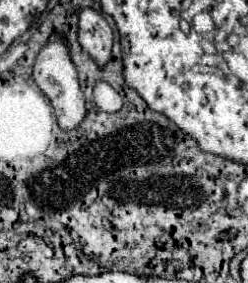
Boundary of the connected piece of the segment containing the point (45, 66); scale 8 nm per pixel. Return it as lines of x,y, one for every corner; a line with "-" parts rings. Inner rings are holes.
51,36
49,44
39,52
39,56
35,60
35,68
33,68
33,78
35,78
37,86
43,90
43,94
49,98
61,130
77,128
81,124
81,120
85,118
87,110
85,110
83,92
79,88
77,70
69,58
69,46
63,36

